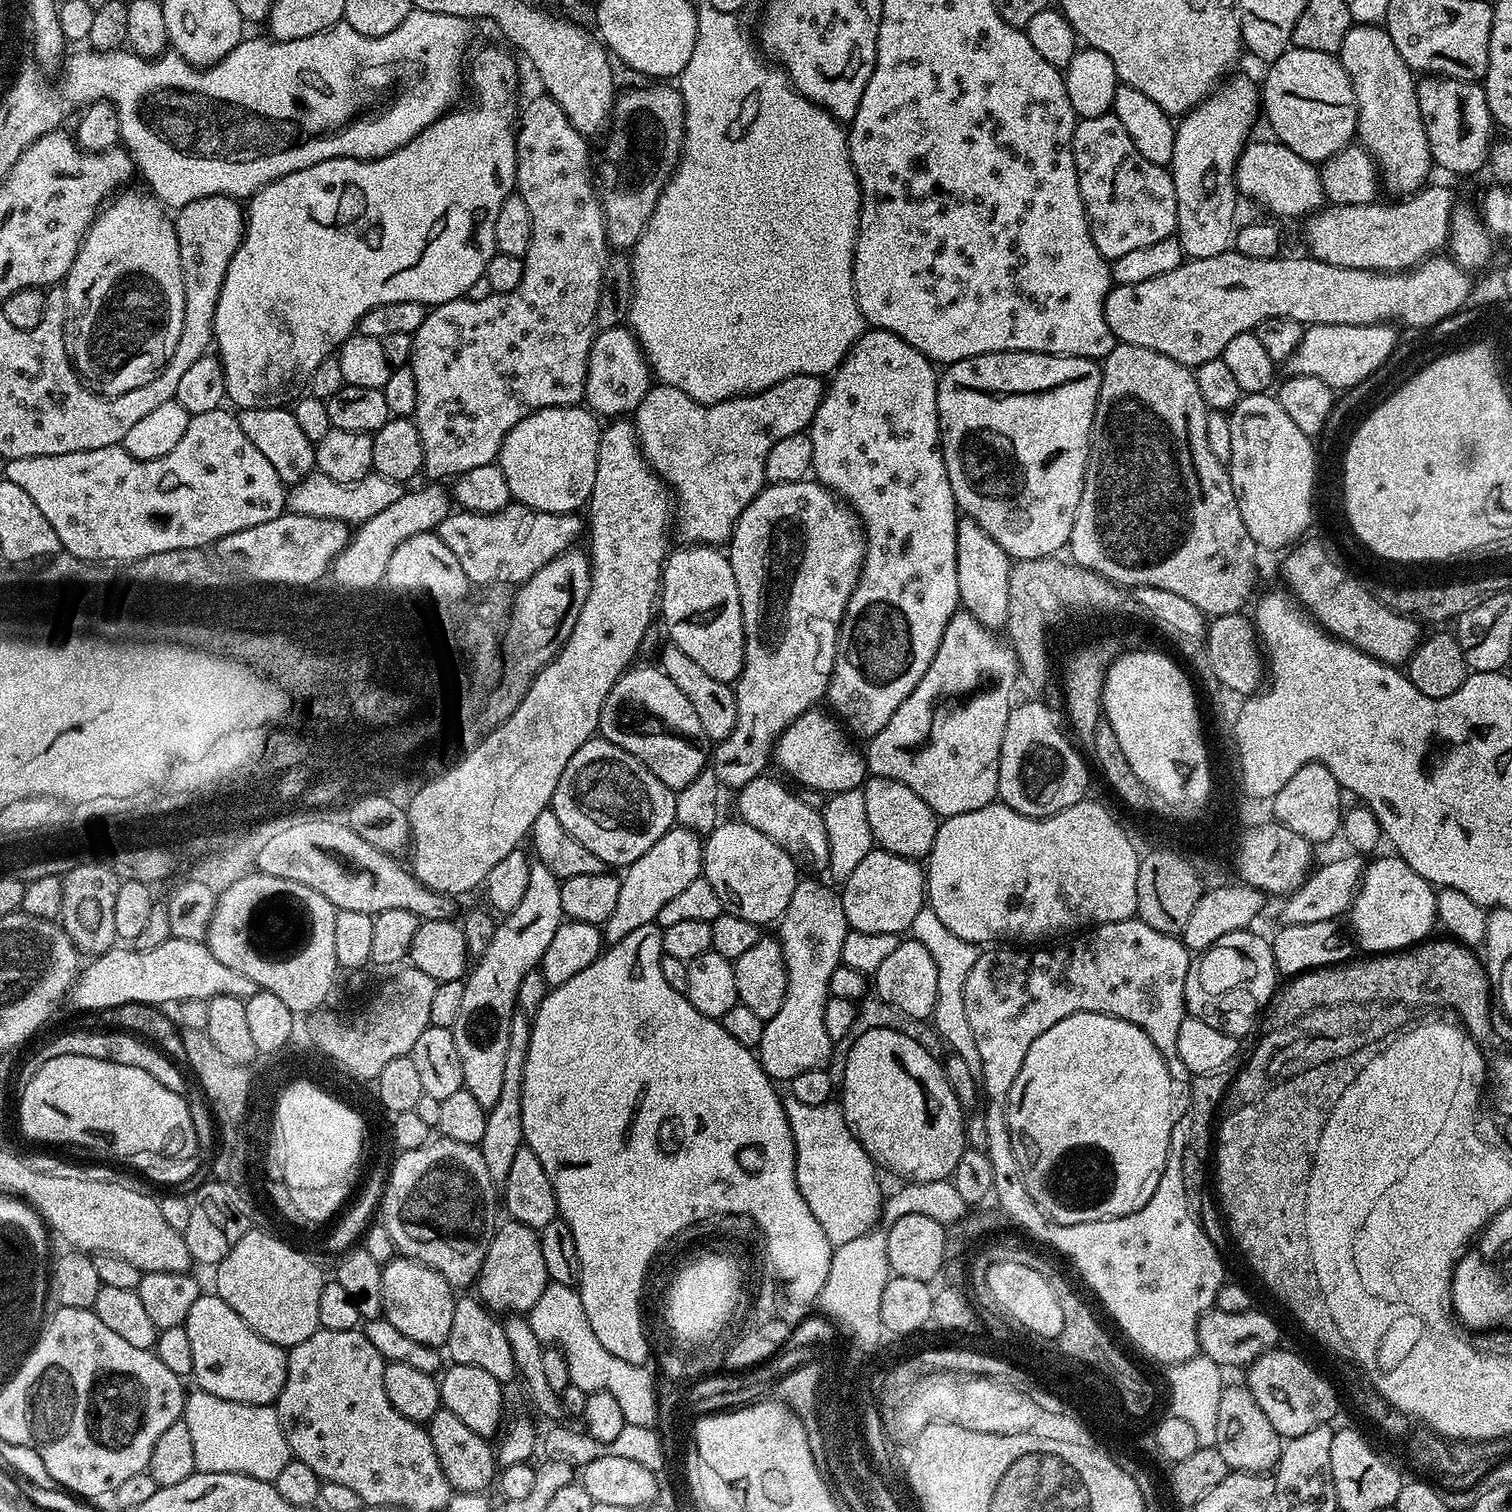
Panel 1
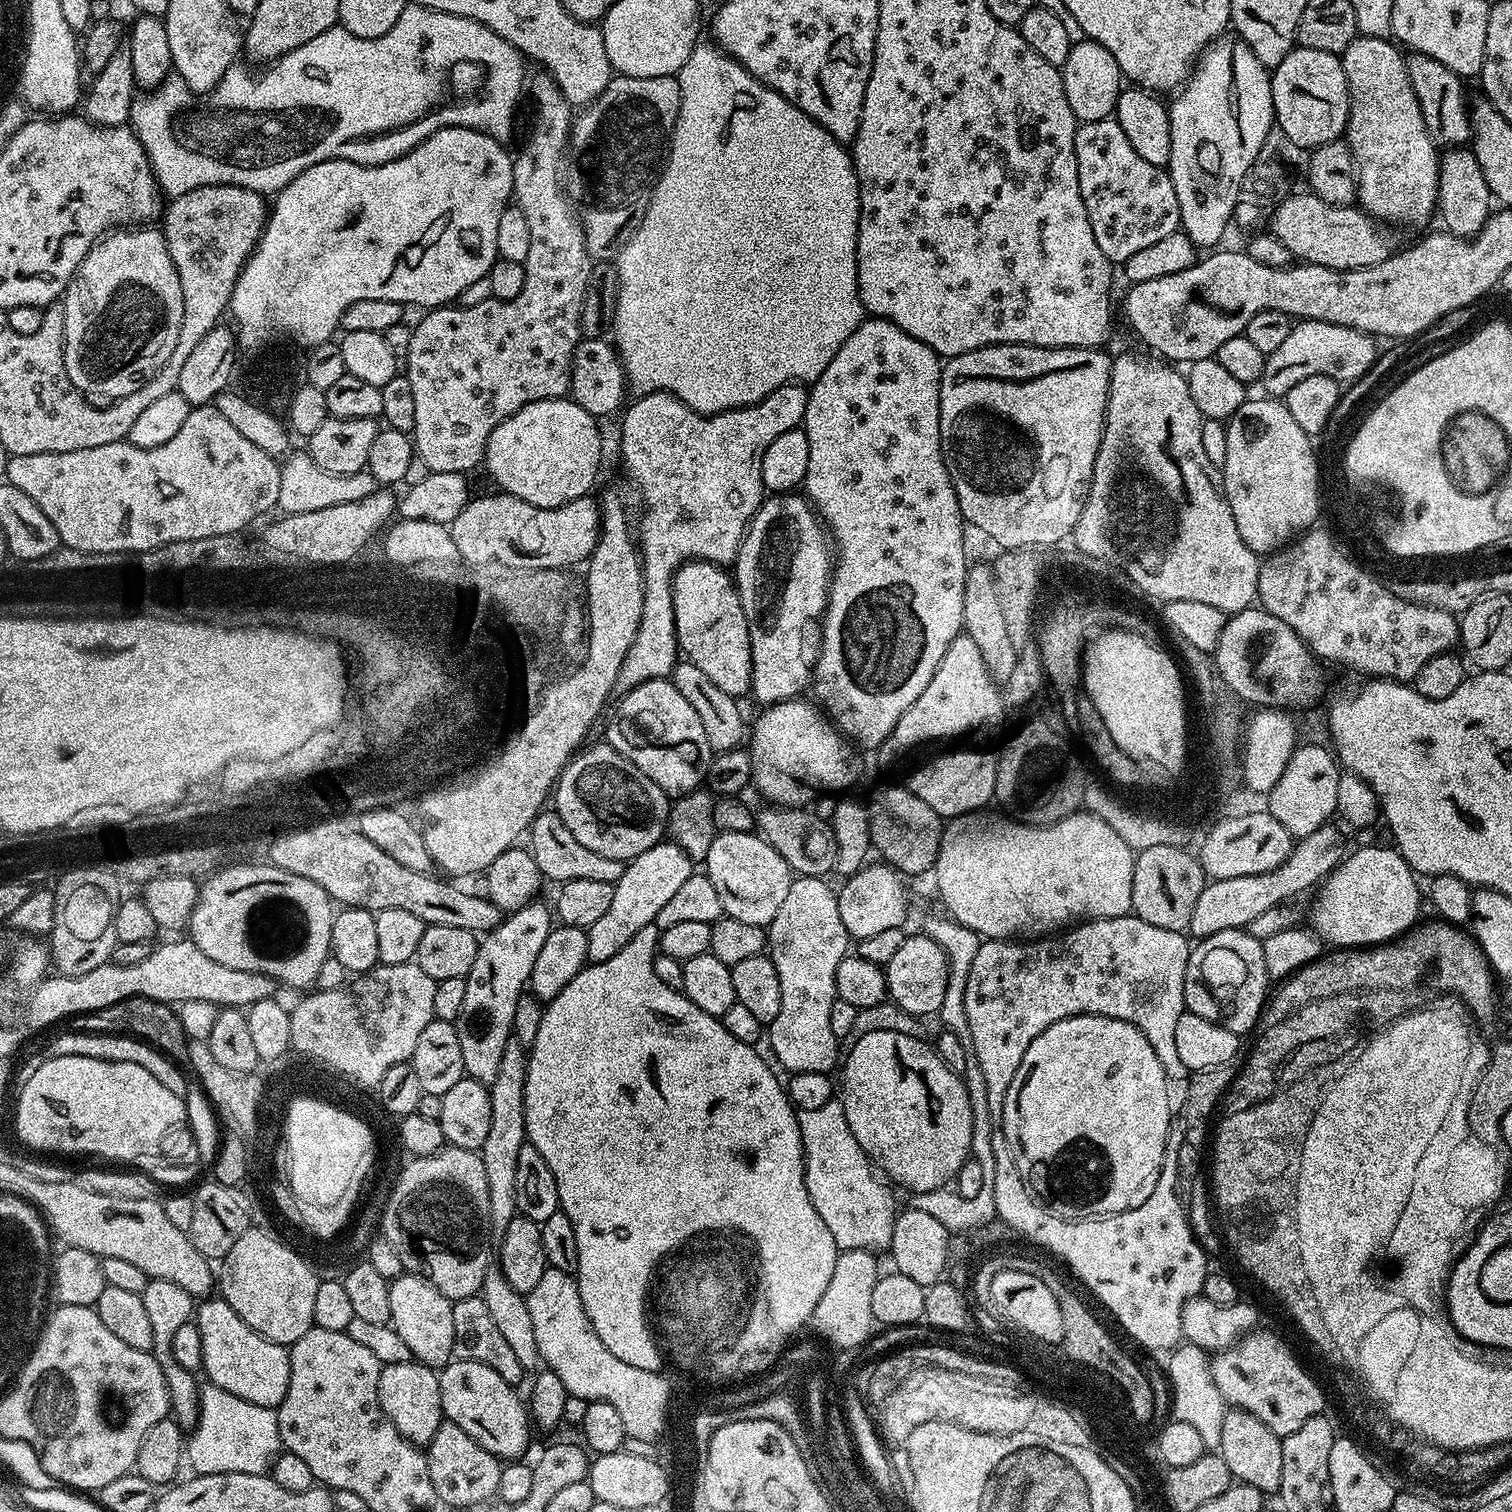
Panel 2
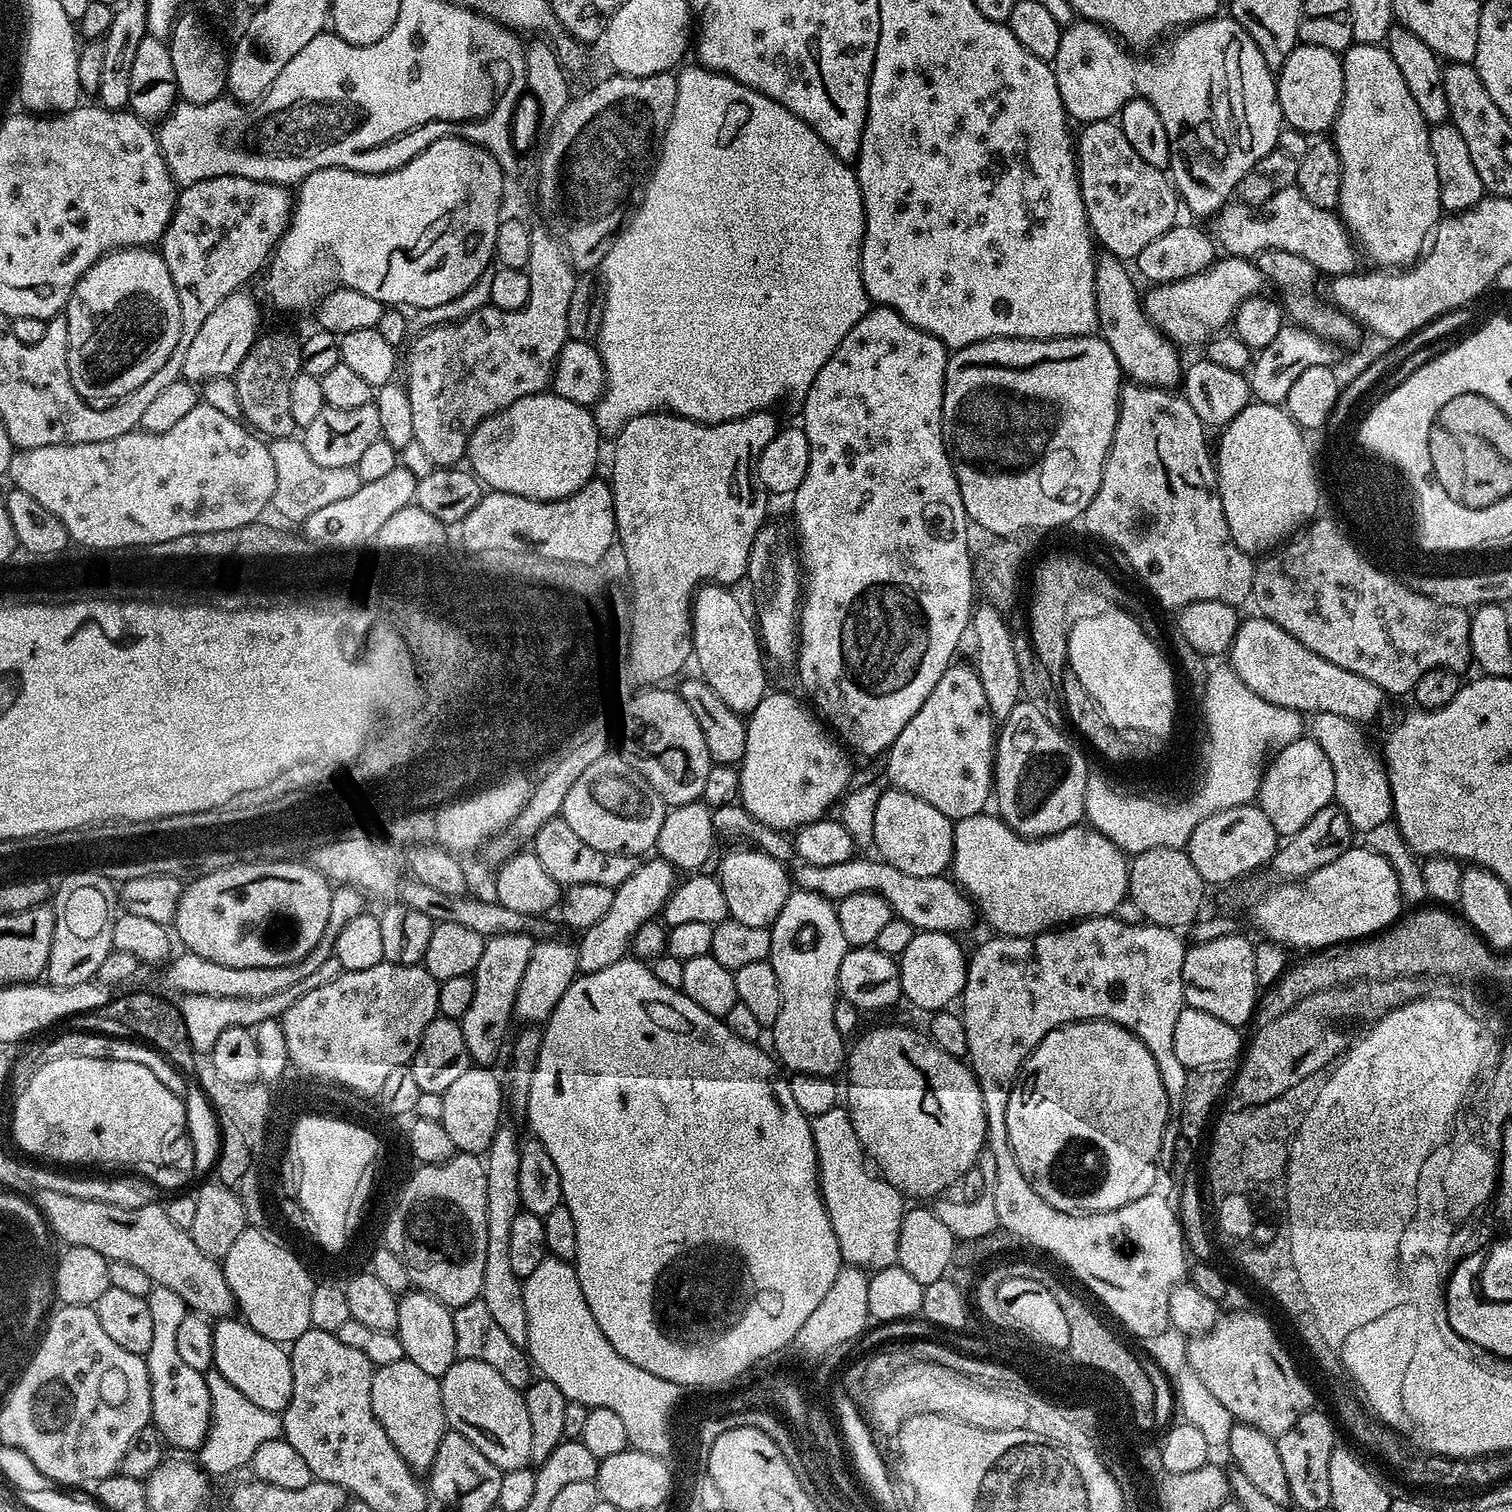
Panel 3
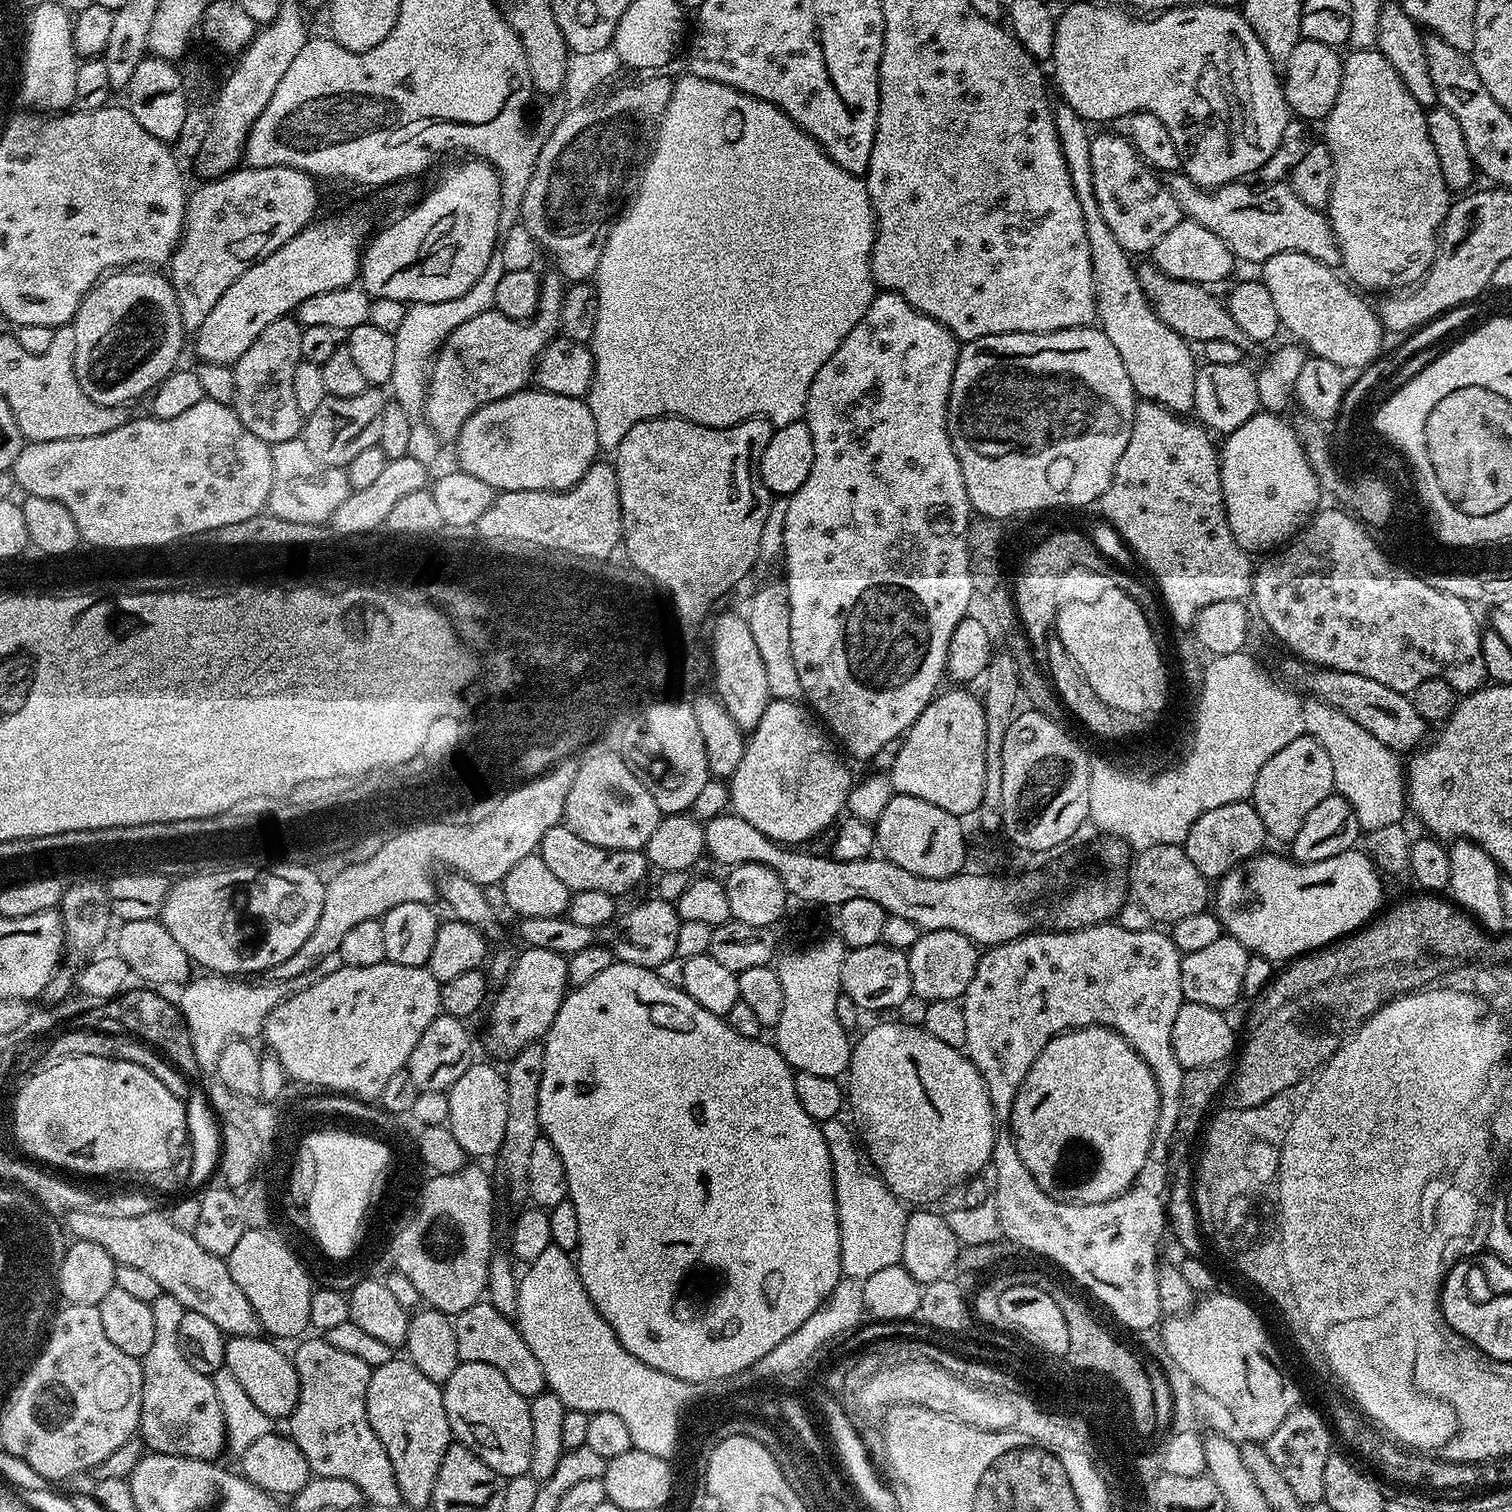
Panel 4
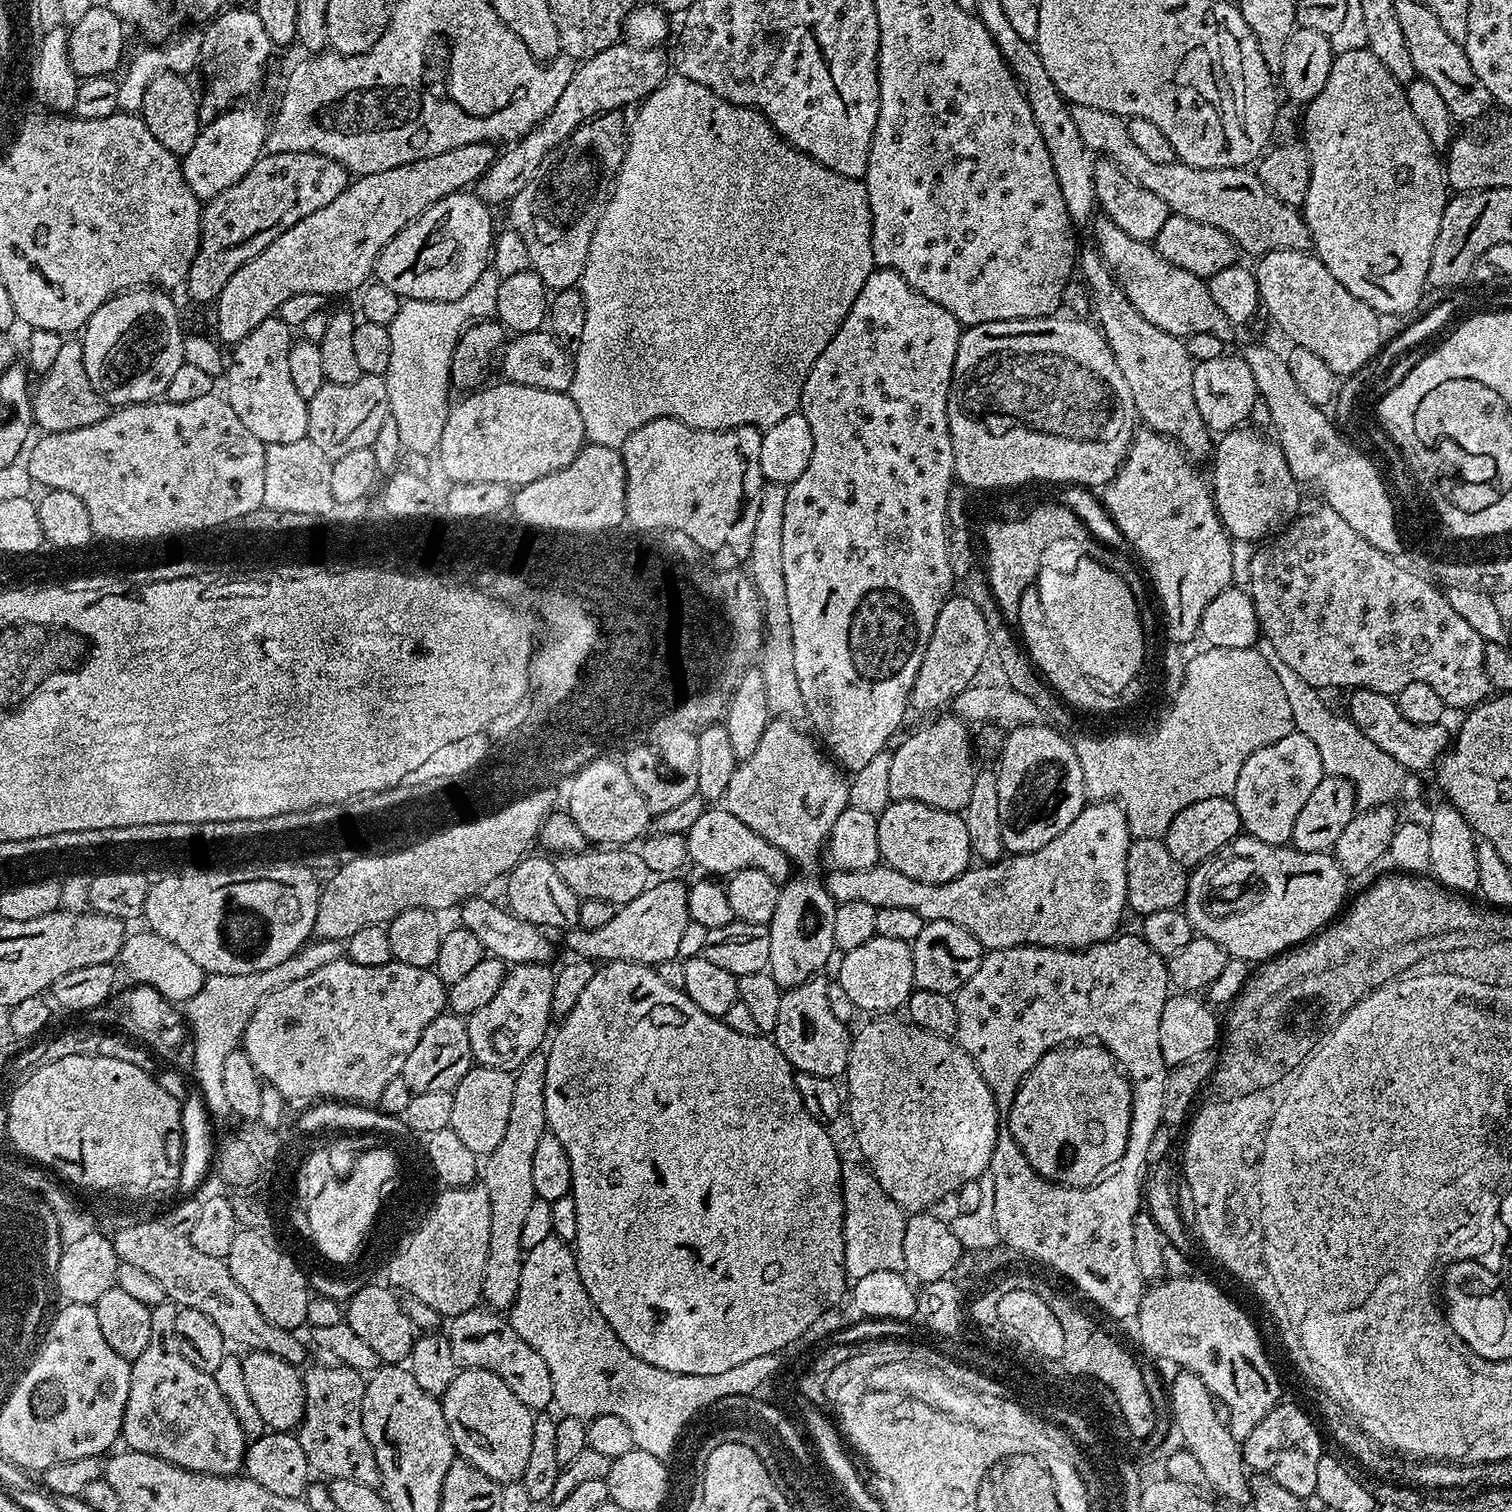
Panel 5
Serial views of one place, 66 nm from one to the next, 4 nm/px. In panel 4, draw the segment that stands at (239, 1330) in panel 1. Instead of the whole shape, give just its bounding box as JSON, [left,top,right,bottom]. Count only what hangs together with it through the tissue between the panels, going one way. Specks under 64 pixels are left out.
[224,1336,300,1418]

